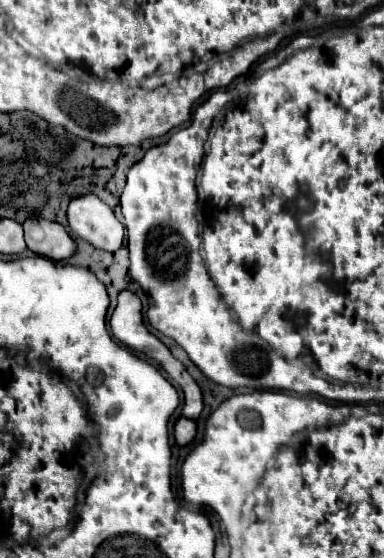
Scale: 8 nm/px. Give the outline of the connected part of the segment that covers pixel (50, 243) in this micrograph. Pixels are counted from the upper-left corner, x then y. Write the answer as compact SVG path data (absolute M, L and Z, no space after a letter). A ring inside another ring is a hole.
M29 219L23 223L27 247L51 261L67 261L75 255L77 245L63 225L47 219Z

